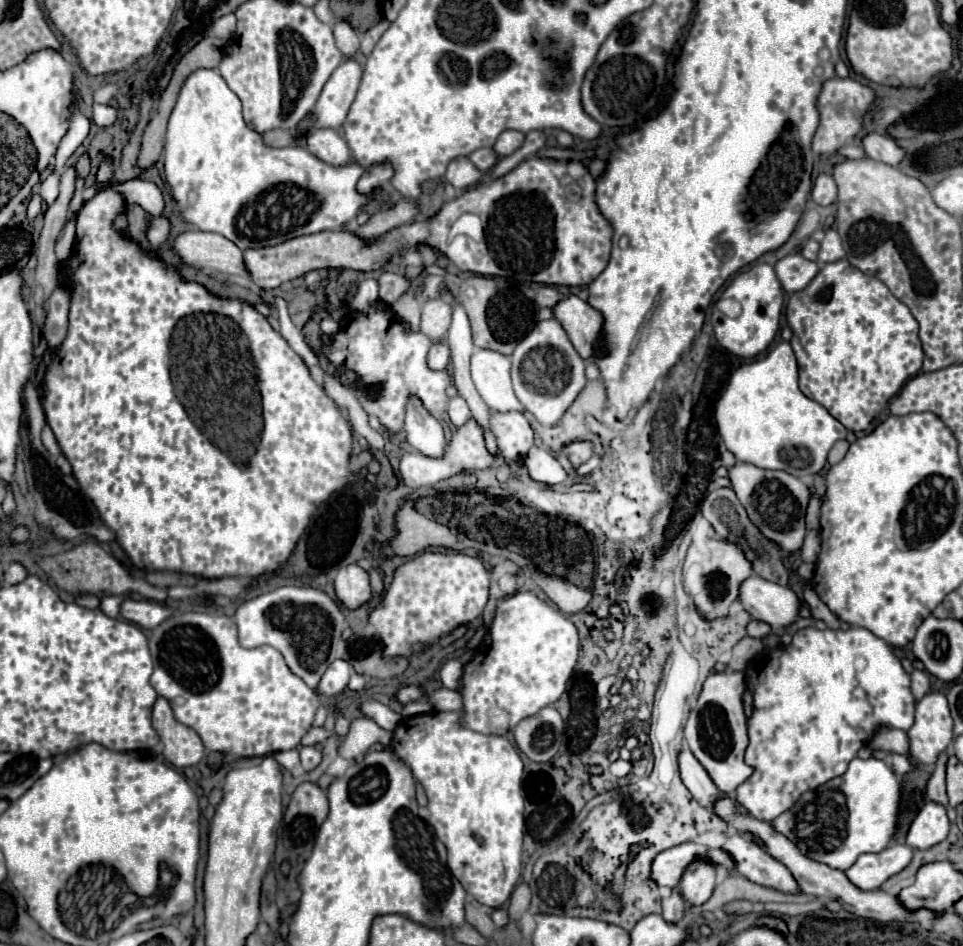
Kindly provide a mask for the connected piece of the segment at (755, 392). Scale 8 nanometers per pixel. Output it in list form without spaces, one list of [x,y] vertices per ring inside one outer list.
[[[780,341],[758,361],[734,371],[716,403],[716,425],[718,435],[738,461],[762,469],[782,469],[800,479],[820,473],[832,445],[848,435],[838,419],[800,391],[798,363],[788,341]]]

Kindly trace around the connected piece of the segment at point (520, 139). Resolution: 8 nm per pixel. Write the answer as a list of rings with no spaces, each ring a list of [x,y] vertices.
[[[504,131],[504,133],[500,133],[500,137],[498,137],[496,145],[494,145],[494,151],[500,157],[508,157],[516,149],[520,149],[522,143],[524,143],[524,133],[520,133],[520,131]]]

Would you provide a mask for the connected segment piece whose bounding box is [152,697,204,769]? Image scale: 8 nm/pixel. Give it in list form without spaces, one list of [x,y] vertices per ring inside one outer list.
[[[158,697],[152,707],[152,727],[164,745],[164,759],[176,769],[196,765],[204,757],[204,745],[198,733],[176,721],[170,701],[164,697]]]

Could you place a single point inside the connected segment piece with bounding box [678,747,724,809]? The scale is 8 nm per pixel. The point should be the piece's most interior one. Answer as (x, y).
(695, 778)

